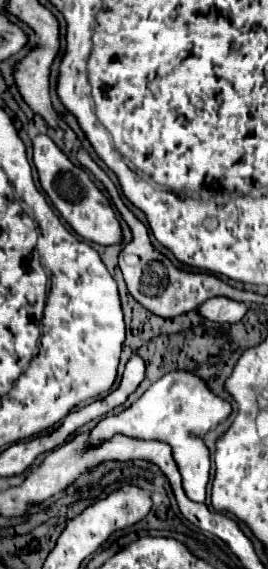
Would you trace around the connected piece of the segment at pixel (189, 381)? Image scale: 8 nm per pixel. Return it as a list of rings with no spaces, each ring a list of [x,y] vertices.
[[[186,370],[170,372],[162,376],[158,382],[154,382],[130,408],[102,418],[90,432],[88,444],[102,444],[104,440],[110,440],[114,434],[132,436],[138,440],[164,440],[164,444],[170,444],[172,458],[180,468],[186,496],[190,500],[204,502],[206,484],[210,476],[210,452],[202,436],[210,432],[212,426],[218,426],[222,420],[226,420],[230,416],[230,410],[230,404],[214,396],[202,378]]]

